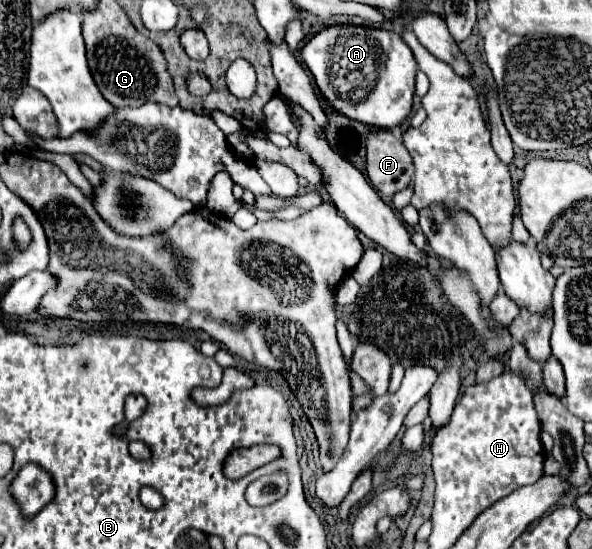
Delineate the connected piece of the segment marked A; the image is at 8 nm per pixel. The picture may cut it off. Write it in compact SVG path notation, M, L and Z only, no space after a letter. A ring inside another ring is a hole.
M327 26L299 50L299 56L303 64L311 70L325 102L339 114L377 130L379 128L391 130L403 124L411 114L417 62L399 34L389 32L385 28L369 28L369 26Z

